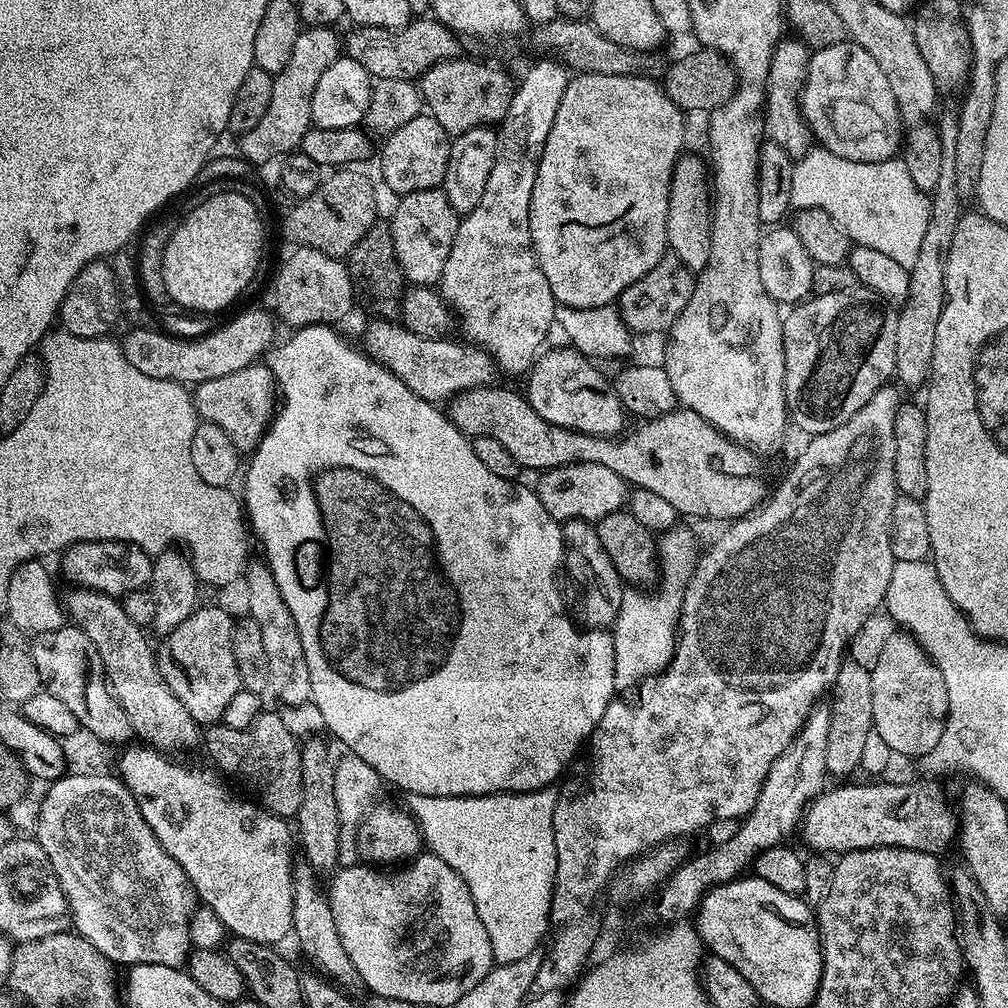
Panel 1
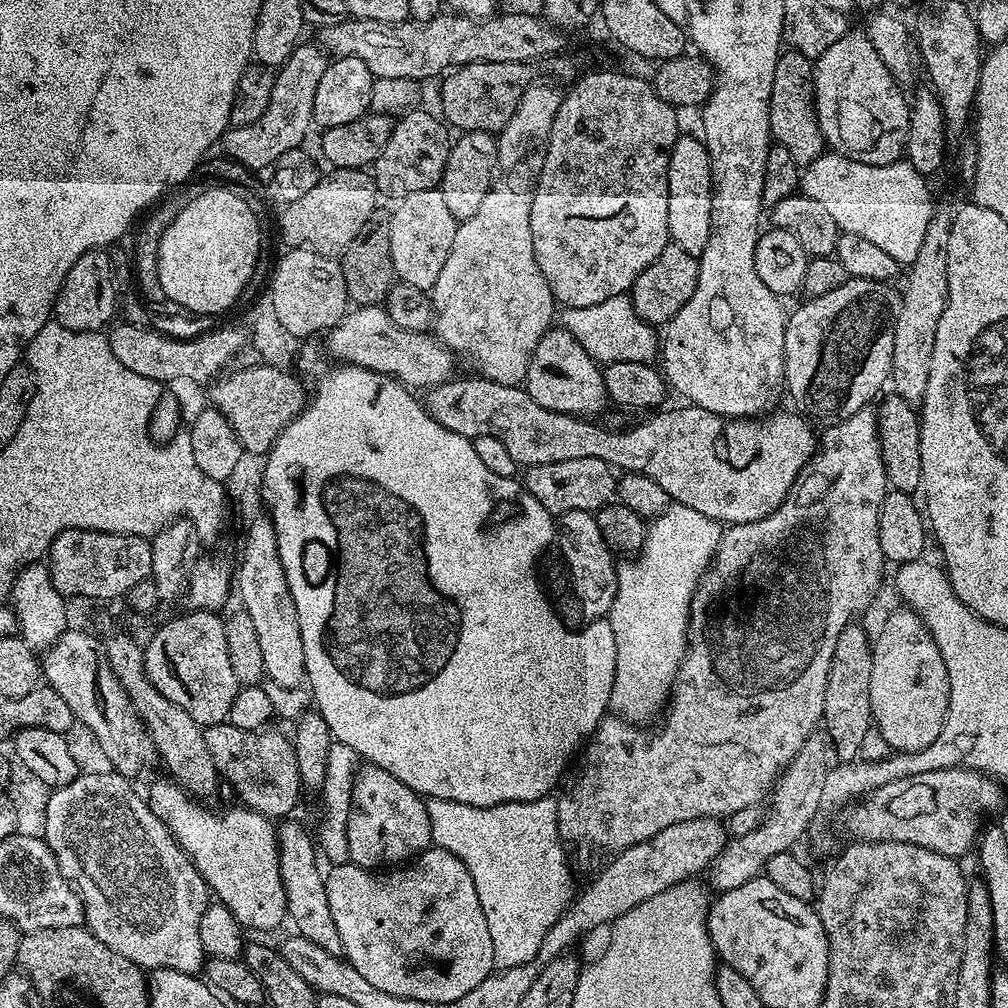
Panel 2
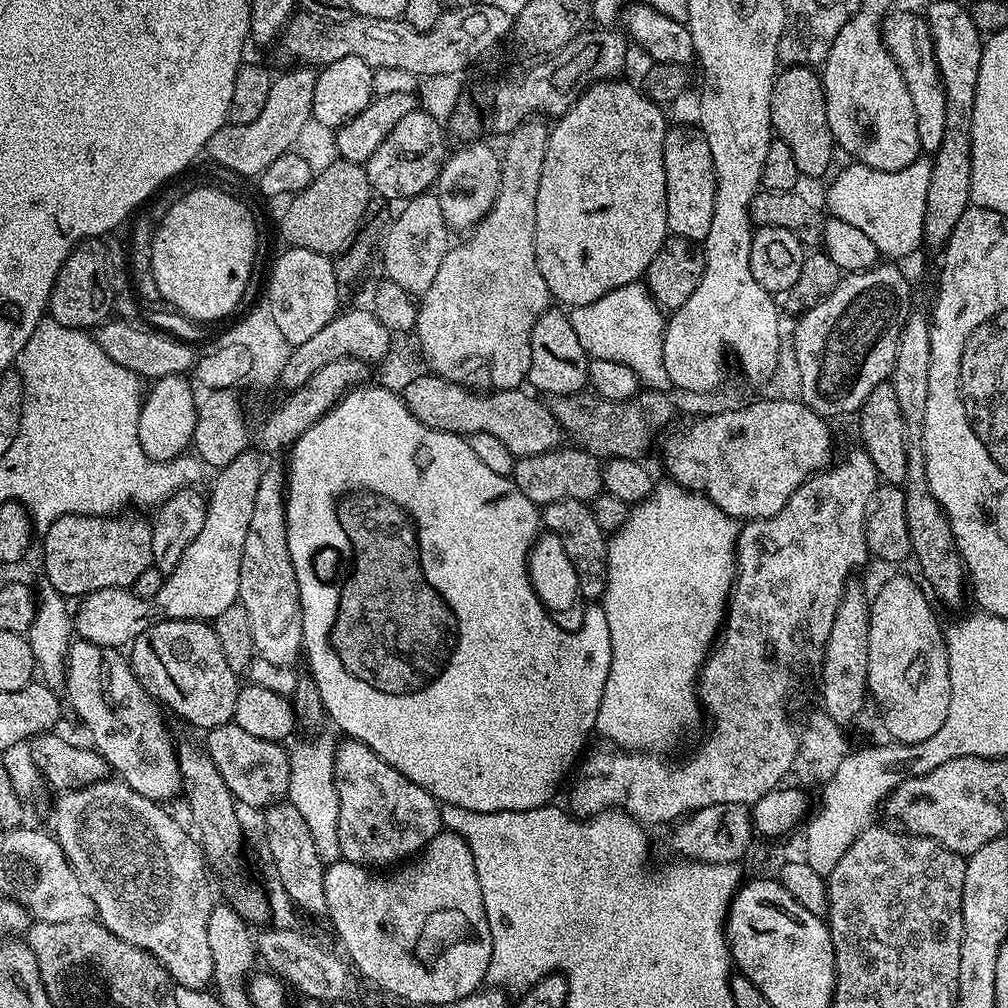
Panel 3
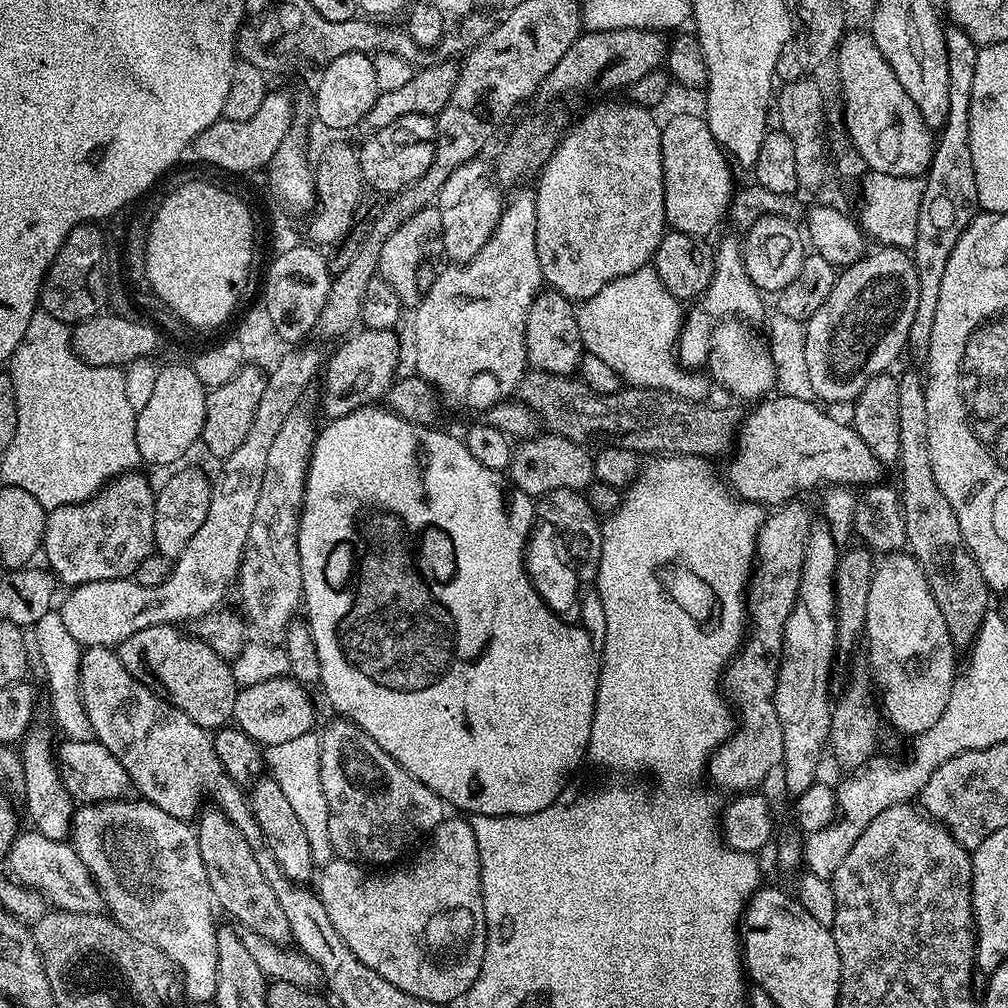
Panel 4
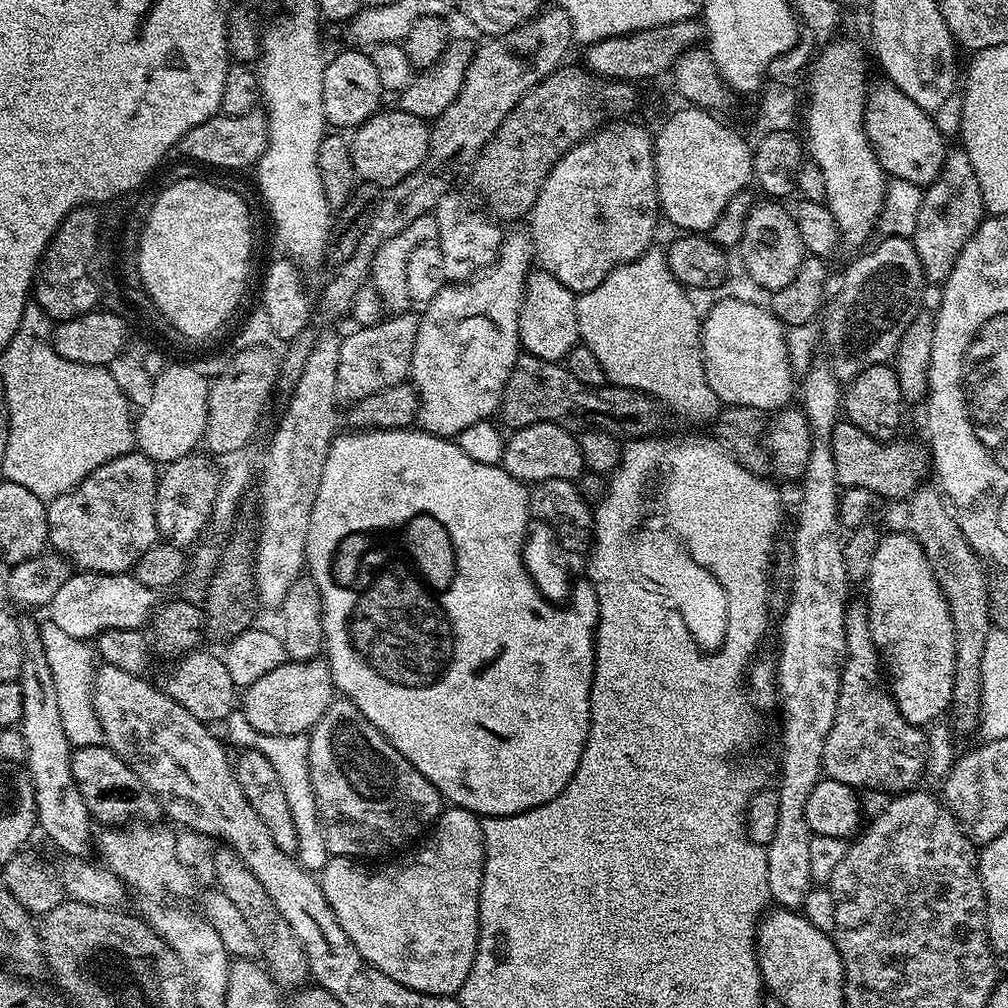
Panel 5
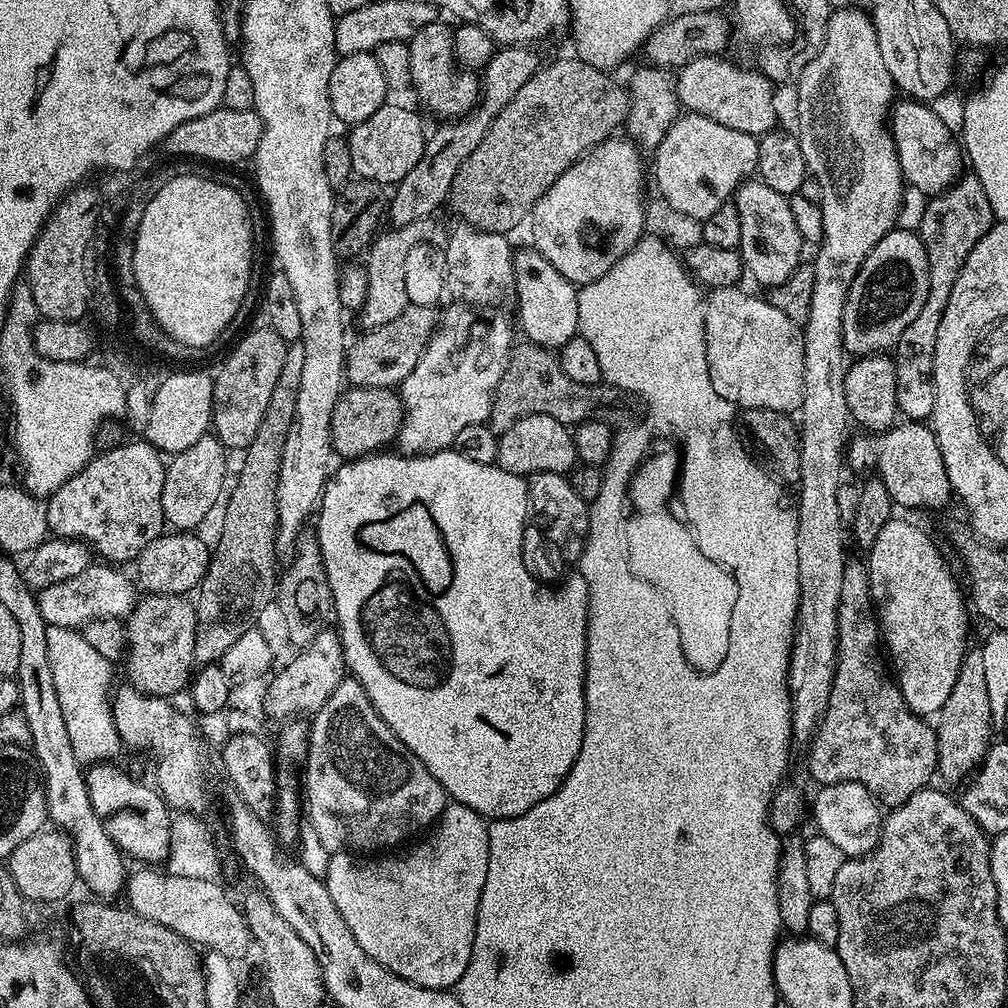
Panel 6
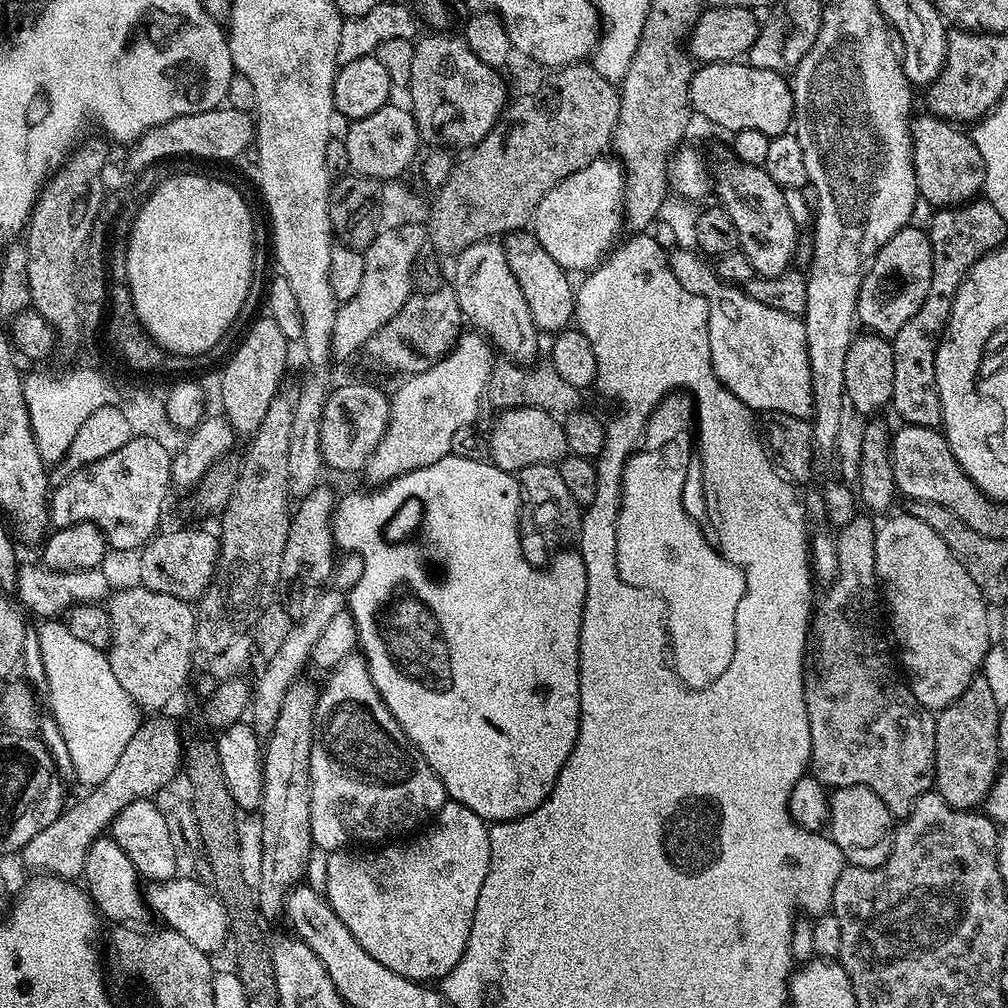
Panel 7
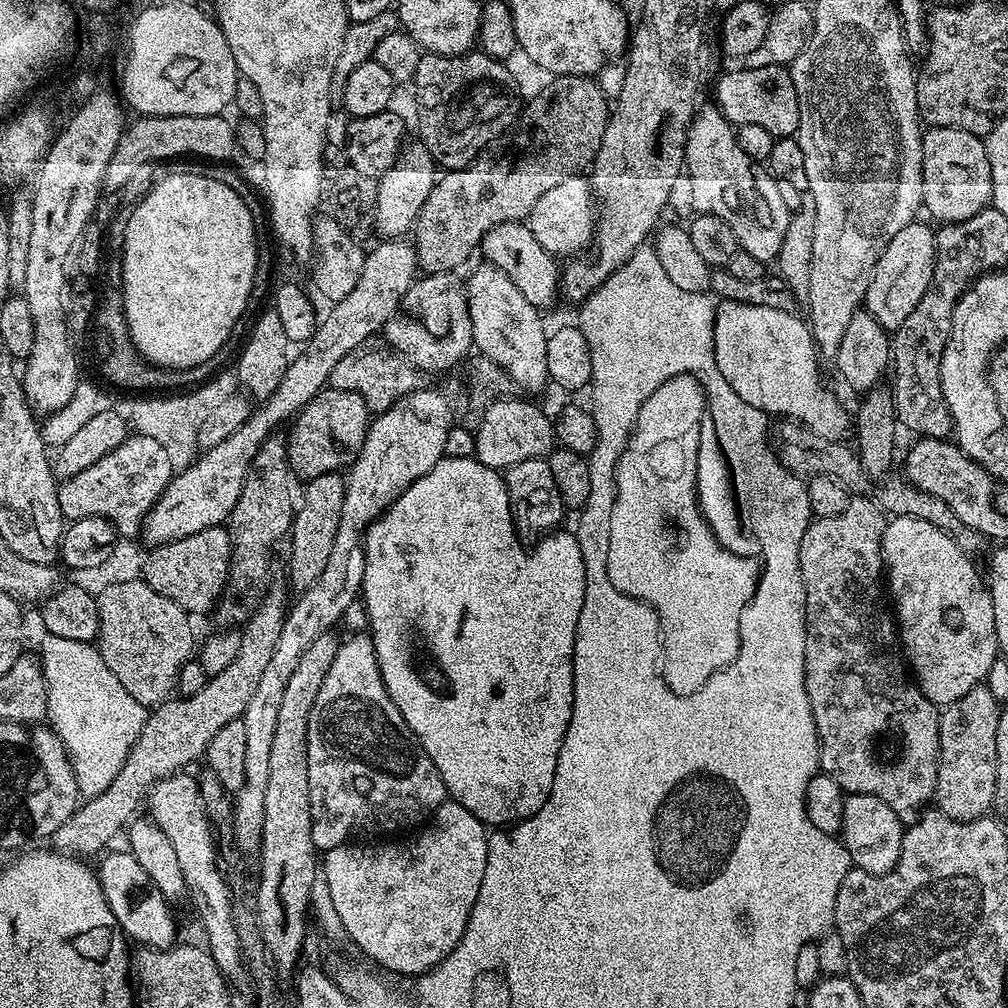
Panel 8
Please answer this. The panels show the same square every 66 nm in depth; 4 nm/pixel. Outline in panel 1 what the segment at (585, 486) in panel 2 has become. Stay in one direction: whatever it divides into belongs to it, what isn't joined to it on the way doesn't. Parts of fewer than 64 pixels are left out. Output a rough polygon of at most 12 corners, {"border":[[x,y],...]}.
{"border":[[594,462],[539,473],[536,497],[555,520],[625,507],[623,478]]}

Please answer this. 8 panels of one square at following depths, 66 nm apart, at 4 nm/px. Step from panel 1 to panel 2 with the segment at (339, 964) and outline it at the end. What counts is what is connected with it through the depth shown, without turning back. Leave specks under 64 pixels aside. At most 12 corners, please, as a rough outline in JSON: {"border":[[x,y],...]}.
{"border":[[288,818],[277,827],[287,919],[343,957],[318,844]]}

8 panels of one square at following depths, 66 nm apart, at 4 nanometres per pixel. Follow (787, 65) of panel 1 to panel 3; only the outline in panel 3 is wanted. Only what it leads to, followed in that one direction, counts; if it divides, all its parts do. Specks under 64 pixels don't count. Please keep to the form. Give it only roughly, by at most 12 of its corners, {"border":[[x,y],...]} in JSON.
{"border":[[789,65],[771,92],[771,124],[803,177],[827,172],[836,143],[823,79]]}

